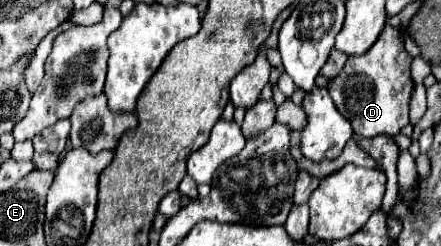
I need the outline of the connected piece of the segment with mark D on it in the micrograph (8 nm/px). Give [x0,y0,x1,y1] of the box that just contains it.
[328,25,414,135]

